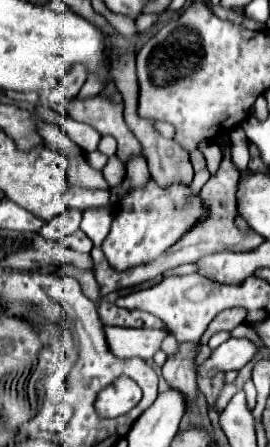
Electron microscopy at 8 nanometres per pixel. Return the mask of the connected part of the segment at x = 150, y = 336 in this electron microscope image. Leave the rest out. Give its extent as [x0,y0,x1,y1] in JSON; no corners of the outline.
[103,326,167,360]

